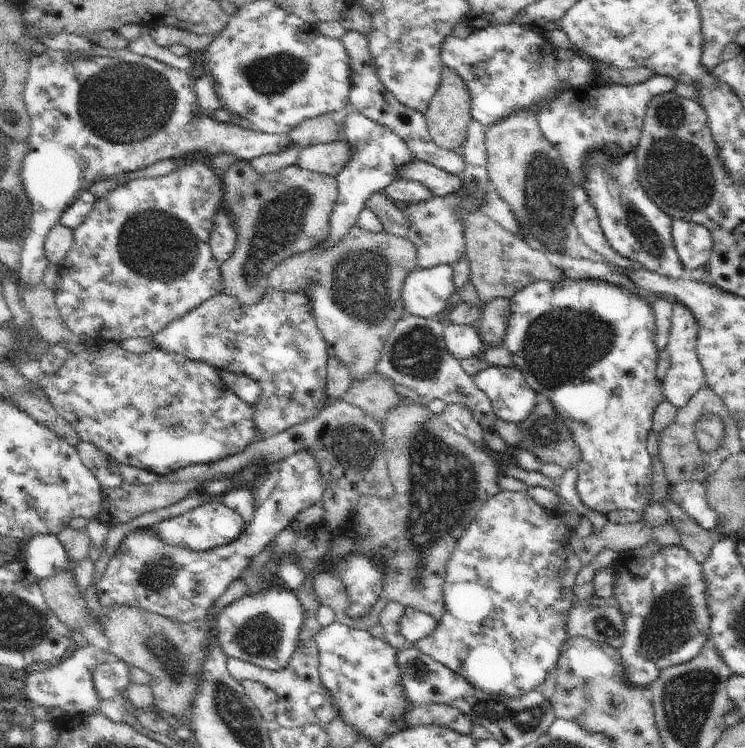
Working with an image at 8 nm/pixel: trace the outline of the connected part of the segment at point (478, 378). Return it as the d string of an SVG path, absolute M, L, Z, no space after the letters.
M491 366L475 374L473 379L491 400L495 415L504 422L524 422L524 418L528 418L528 414L542 401L514 366Z

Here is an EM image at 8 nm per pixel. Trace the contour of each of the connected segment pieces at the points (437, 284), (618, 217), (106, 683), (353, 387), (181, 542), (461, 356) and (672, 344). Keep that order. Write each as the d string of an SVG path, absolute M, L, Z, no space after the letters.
M441 264L428 269L416 268L408 274L401 292L405 314L436 318L443 310L450 309L450 296L455 289L452 273L452 265Z
M636 147L622 158L620 154L616 154L616 158L610 158L608 150L594 152L586 166L583 166L586 180L580 184L580 194L587 196L587 200L596 209L598 224L604 236L620 256L668 278L688 277L673 243L673 218L648 198L646 190L638 182Z
M115 661L100 664L94 670L94 686L100 696L100 700L113 699L118 694L127 690L132 684L130 680L130 670L132 666L126 661Z
M378 373L364 380L353 380L343 399L362 408L366 414L372 414L372 418L378 424L384 423L386 414L394 406L405 402L405 399L396 392L394 382Z
M218 499L210 500L199 507L193 508L182 516L162 520L162 522L156 522L156 524L149 526L150 530L156 530L156 534L160 534L160 538L166 544L184 546L188 550L210 550L230 544L230 542L240 538L240 535L248 527L249 523L238 512L224 506Z
M450 323L445 328L443 339L446 352L459 361L479 355L485 348L476 327Z
M673 302L673 314L671 317L672 325L668 344L665 350L670 354L671 366L667 371L667 375L662 380L664 388L665 400L672 403L677 409L688 404L688 400L696 394L701 388L707 386L706 377L696 352L696 342L698 338L698 326L696 326L696 318L694 314L680 302Z

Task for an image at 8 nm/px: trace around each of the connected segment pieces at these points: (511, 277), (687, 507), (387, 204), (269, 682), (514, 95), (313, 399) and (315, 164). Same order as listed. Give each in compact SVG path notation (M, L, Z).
M483 210L466 212L460 216L460 220L466 241L465 255L471 268L469 284L474 286L484 306L496 298L512 298L520 289L530 286L536 280L562 282L567 278L560 268L556 268L546 259L543 251L533 249L516 233L503 228L497 221L486 216Z
M680 482L674 486L669 485L667 492L668 498L681 506L702 528L706 530L714 528L718 514L706 502L706 491L703 483Z
M383 192L372 194L364 203L366 210L371 210L382 221L383 230L397 237L406 237L409 220L402 211L402 206L395 204Z
M315 640L300 642L298 648L294 651L292 660L288 662L288 666L285 666L284 670L272 672L232 657L229 657L227 662L228 672L238 682L246 679L254 680L268 686L276 693L276 718L278 724L289 729L304 728L304 726L328 728L330 722L338 717L338 710L334 708L334 702L332 702L332 694L320 682L318 668L319 660Z
M512 23L485 26L465 39L448 36L440 46L440 58L463 78L472 98L471 118L486 127L520 108L540 111L560 96L563 80L556 75L554 50L542 32Z
M267 287L264 296L262 296L260 302L256 302L256 304L242 304L238 298L234 298L234 296L230 296L230 294L222 293L214 296L214 298L209 298L204 304L202 304L202 306L200 306L200 308L192 310L192 312L186 314L184 318L178 318L176 322L168 324L164 330L160 330L158 334L154 334L151 338L156 342L158 348L164 349L169 353L180 354L180 356L185 356L190 360L194 360L194 362L206 362L206 364L209 364L212 368L227 370L230 374L244 374L244 376L256 380L256 382L260 384L260 398L258 399L258 402L254 404L254 422L256 423L256 429L258 430L260 439L272 438L272 436L276 436L276 434L286 432L286 430L292 428L292 426L302 424L302 422L306 422L306 420L310 420L310 418L316 418L322 410L331 405L332 401L326 394L327 364L329 358L327 351L328 345L326 344L322 333L318 330L313 315L312 300L310 300L310 296L308 296L304 290L284 292L282 290L274 290L274 288Z
M334 140L332 143L310 145L303 147L295 165L314 173L322 173L337 177L354 154L354 146L344 140Z

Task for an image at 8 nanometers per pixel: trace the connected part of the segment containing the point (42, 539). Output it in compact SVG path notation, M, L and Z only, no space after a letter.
M37 534L24 544L23 563L38 579L64 572L73 566L57 535Z

